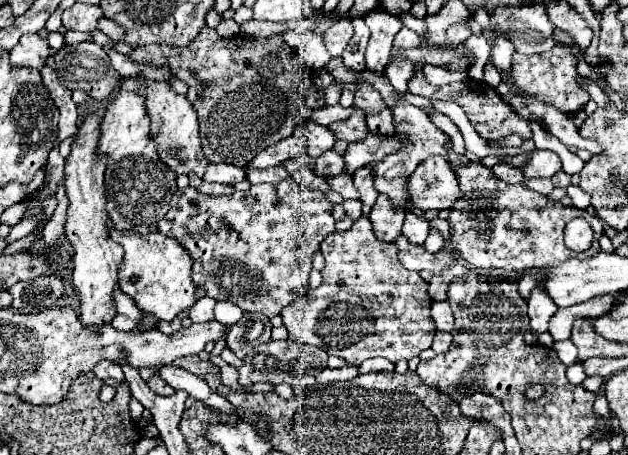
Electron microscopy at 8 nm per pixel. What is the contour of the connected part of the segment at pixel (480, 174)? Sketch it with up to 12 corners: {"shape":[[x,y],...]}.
{"shape":[[444,145],[462,195],[448,249],[472,269],[522,271],[586,253],[564,245],[572,207]]}

